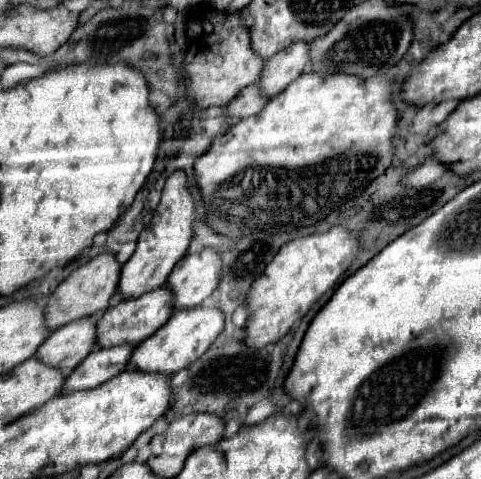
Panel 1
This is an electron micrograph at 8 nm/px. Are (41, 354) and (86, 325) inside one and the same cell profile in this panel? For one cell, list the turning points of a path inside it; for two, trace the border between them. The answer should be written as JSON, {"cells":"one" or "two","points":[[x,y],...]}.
{"cells":"one","points":[[45,349]]}

